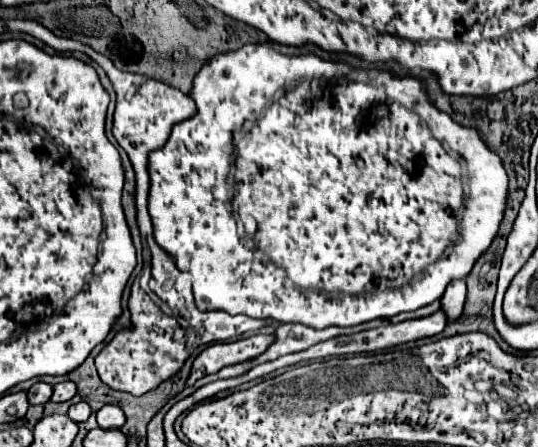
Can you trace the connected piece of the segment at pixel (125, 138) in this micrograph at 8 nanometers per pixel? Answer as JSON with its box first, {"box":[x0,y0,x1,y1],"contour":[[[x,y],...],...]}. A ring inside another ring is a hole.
{"box":[17,20,195,238],"contour":[[[17,20],[17,30],[19,32],[27,32],[31,36],[35,36],[37,40],[41,40],[43,44],[51,46],[57,52],[83,52],[87,54],[91,60],[95,60],[105,74],[109,76],[115,92],[117,92],[117,108],[115,108],[115,116],[113,116],[113,136],[119,142],[119,146],[129,154],[129,160],[133,164],[137,182],[135,182],[135,208],[137,213],[137,223],[142,238],[147,238],[147,234],[151,234],[149,226],[151,217],[147,206],[147,192],[149,192],[149,174],[147,174],[147,154],[155,148],[163,148],[163,144],[167,142],[167,136],[171,132],[171,124],[177,124],[179,120],[185,120],[187,116],[195,114],[195,104],[191,104],[191,98],[183,92],[179,92],[177,88],[171,88],[159,80],[141,76],[141,74],[131,74],[131,72],[121,72],[113,66],[113,62],[95,52],[93,48],[77,42],[77,40],[69,40],[69,38],[57,38],[53,32],[49,32],[45,26],[41,26],[39,22],[33,20]]]}

